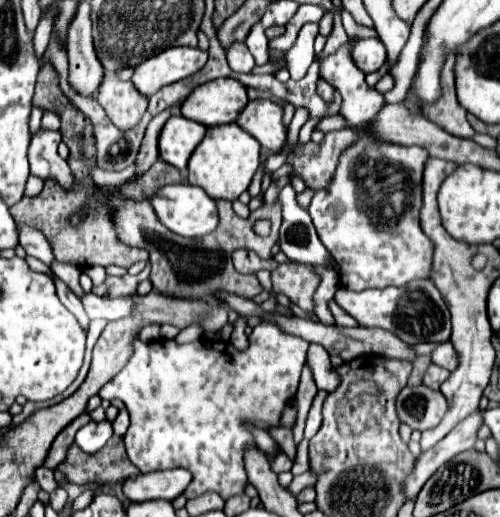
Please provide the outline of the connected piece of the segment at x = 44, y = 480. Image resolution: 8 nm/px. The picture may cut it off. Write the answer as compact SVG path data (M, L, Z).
M40 466L40 468L36 470L36 480L38 480L40 488L46 490L46 492L52 492L52 490L58 486L58 482L54 480L54 472L48 470L46 466Z

